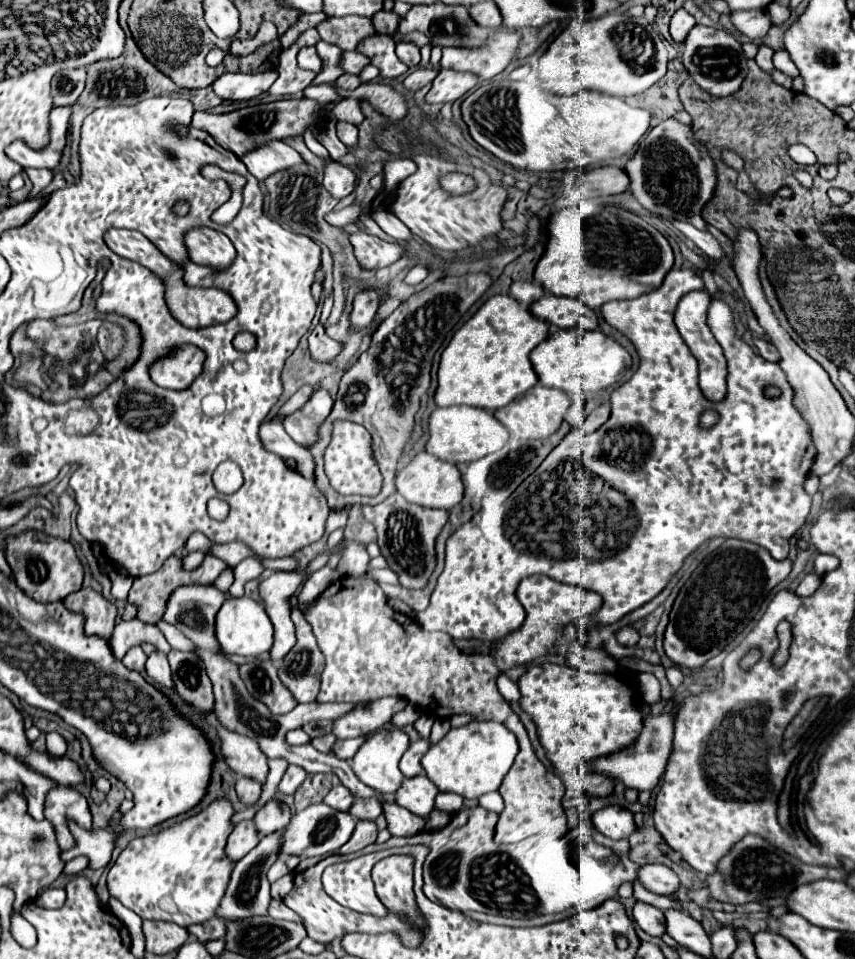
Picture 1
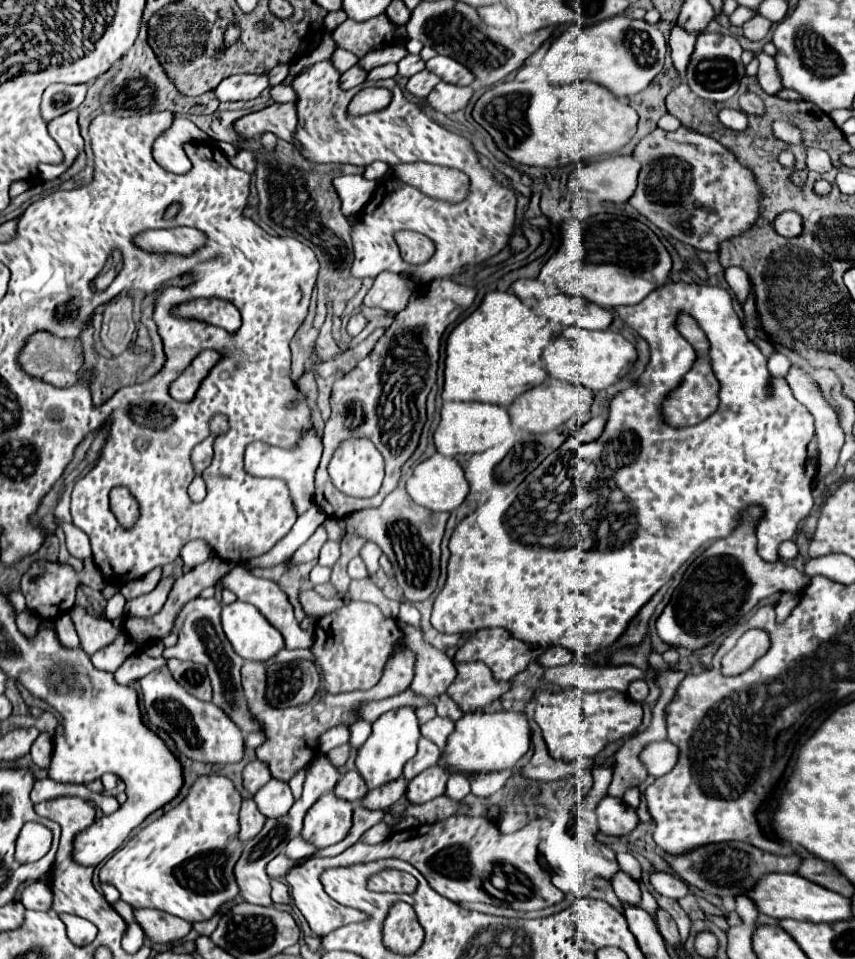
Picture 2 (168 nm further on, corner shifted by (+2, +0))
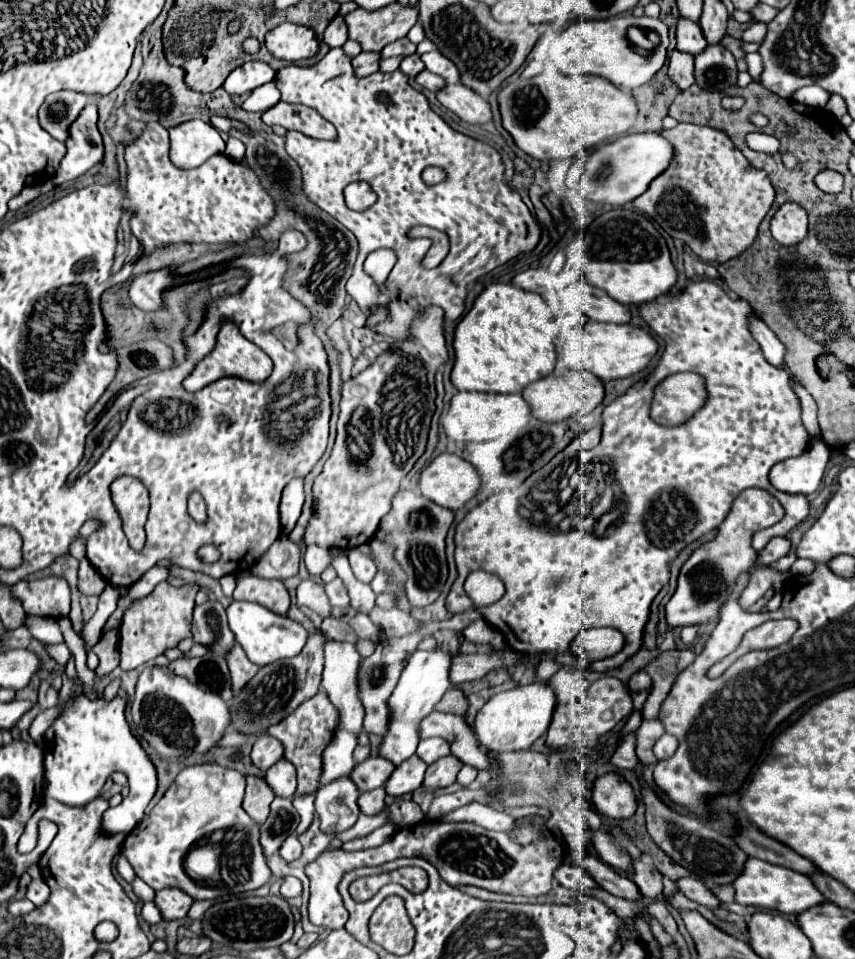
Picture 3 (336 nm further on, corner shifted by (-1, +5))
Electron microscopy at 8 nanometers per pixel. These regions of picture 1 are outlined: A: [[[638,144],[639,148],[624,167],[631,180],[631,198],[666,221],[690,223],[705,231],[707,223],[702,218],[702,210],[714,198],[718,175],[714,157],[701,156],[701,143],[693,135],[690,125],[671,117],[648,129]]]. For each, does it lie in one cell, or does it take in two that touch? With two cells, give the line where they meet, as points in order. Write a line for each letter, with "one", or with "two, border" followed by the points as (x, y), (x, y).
A: one

